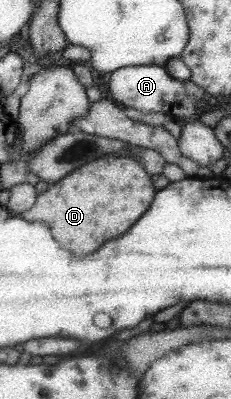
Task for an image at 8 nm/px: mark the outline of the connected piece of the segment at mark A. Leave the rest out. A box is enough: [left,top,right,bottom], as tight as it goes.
[109,65,203,120]

